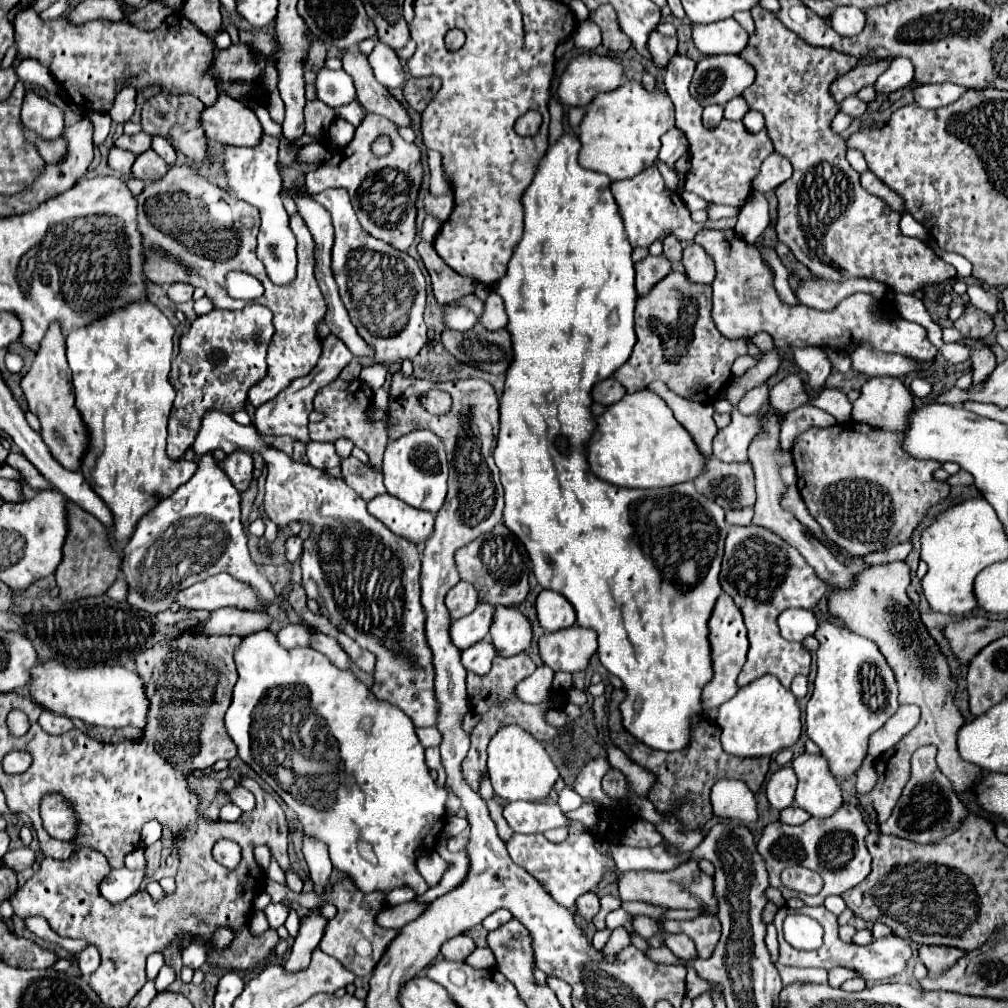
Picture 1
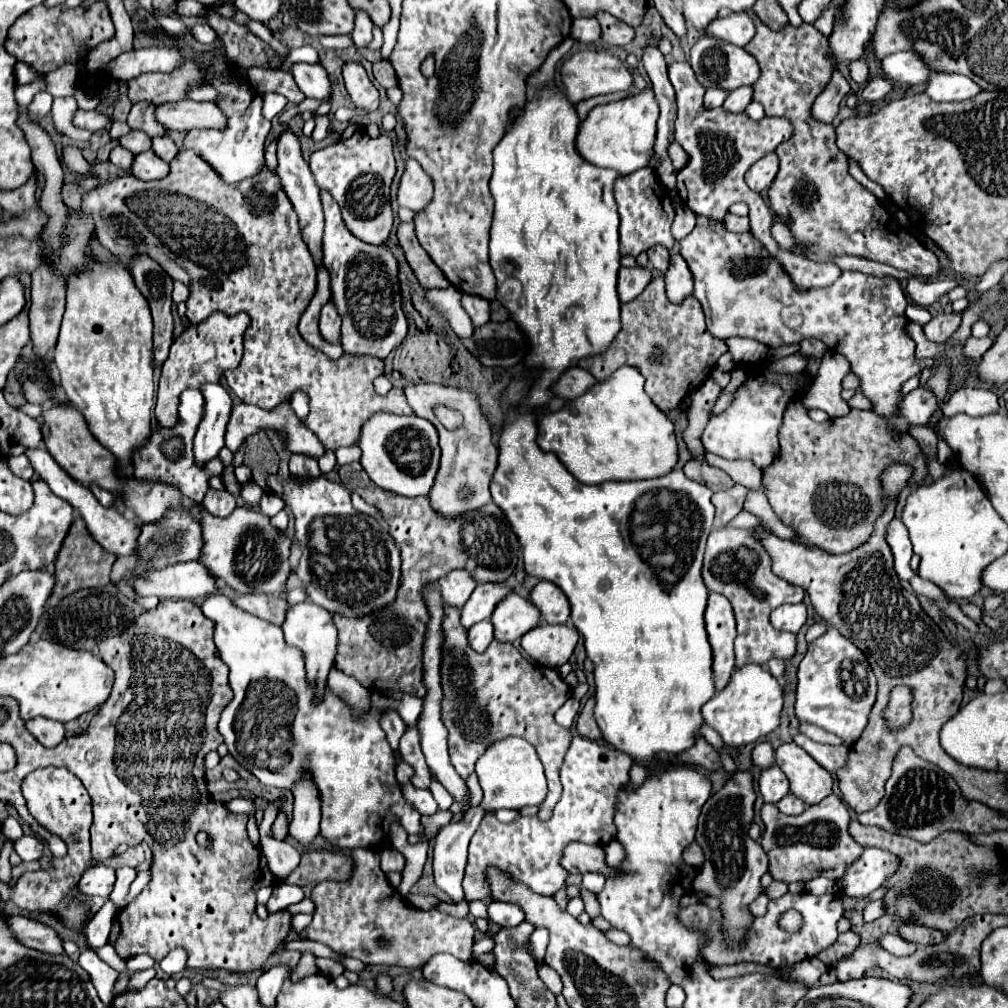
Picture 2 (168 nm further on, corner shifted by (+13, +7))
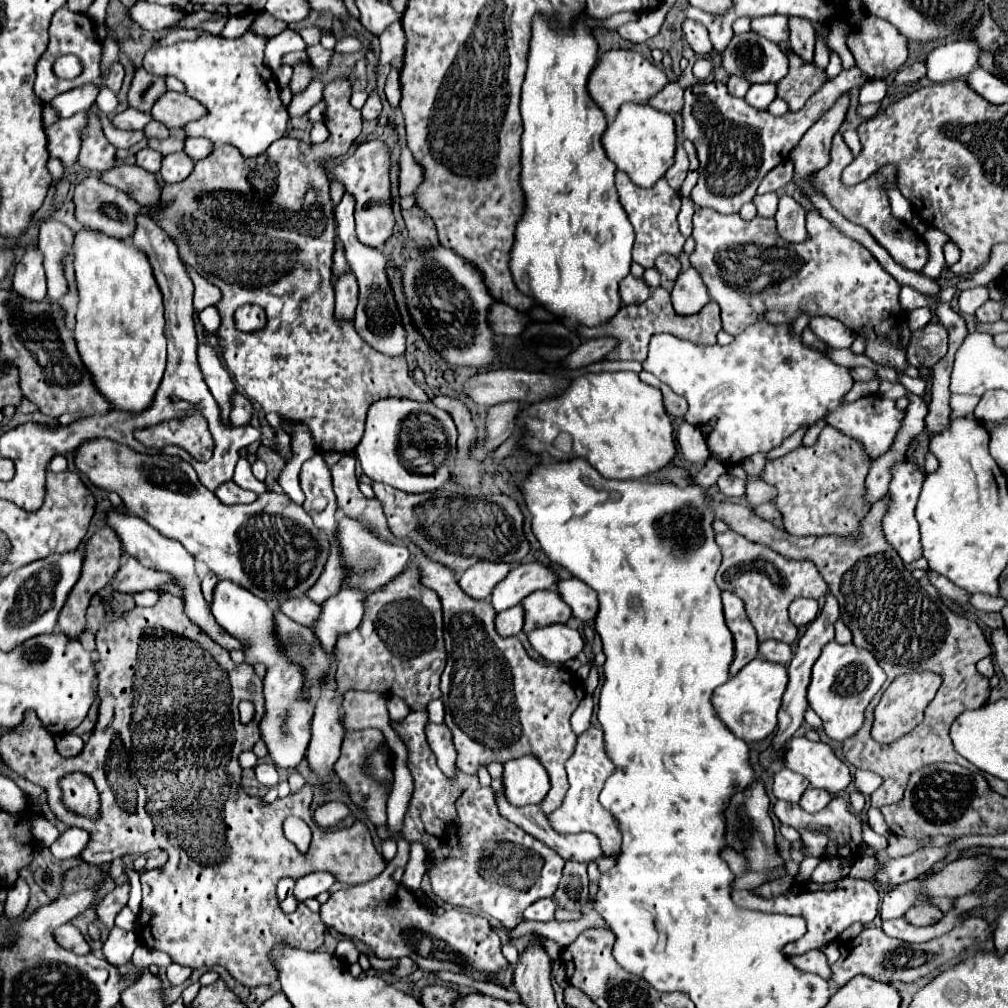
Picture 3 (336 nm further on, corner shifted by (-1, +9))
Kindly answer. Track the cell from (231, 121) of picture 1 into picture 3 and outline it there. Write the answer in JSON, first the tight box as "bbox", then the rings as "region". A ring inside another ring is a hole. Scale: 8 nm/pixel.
{"bbox":[151,91,207,129],"region":[[[169,91],[163,97],[159,97],[159,101],[151,109],[151,115],[155,121],[167,125],[169,129],[175,129],[175,127],[185,127],[187,123],[205,117],[207,109],[205,105],[201,105],[199,101],[195,101],[193,97],[185,93]]]}

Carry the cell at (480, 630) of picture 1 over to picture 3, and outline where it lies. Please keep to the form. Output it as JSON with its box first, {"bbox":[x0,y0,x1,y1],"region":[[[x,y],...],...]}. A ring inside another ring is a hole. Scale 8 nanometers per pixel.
{"bbox":[491,563,557,613],"region":[[[541,563],[515,565],[507,577],[493,589],[491,605],[497,613],[519,605],[529,593],[539,589],[551,589],[557,585],[557,577]]]}

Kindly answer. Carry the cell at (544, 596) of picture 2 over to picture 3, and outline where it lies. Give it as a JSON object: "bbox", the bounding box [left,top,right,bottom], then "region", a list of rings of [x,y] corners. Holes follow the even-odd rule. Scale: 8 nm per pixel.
{"bbox":[557,577,597,623],"region":[[[573,577],[567,581],[559,581],[557,593],[571,607],[571,613],[575,619],[579,619],[583,623],[593,621],[593,617],[597,613],[597,597],[589,585],[585,585],[583,581]]]}

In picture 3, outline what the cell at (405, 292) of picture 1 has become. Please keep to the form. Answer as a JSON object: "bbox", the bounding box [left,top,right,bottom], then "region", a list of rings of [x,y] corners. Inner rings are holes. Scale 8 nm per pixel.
{"bbox":[335,193,407,357],"region":[[[345,193],[341,203],[335,209],[335,217],[337,217],[337,233],[343,241],[345,247],[345,257],[349,263],[351,273],[355,275],[357,283],[359,283],[359,305],[357,305],[357,315],[353,319],[357,333],[375,349],[379,349],[381,353],[387,353],[391,357],[395,355],[403,355],[405,353],[405,341],[407,341],[407,331],[403,327],[401,315],[397,311],[397,303],[391,291],[391,283],[387,277],[387,257],[369,245],[363,245],[357,235],[355,235],[355,221],[353,221],[353,209],[355,209],[355,199]]]}

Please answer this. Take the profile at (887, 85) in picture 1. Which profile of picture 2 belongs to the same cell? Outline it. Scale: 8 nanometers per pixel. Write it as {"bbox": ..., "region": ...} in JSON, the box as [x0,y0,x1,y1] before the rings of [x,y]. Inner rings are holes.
{"bbox":[883,51,935,85],"region":[[[903,51],[903,53],[893,53],[883,59],[883,75],[889,77],[891,81],[897,83],[907,83],[907,85],[921,85],[935,75],[935,71],[917,55],[917,51]]]}

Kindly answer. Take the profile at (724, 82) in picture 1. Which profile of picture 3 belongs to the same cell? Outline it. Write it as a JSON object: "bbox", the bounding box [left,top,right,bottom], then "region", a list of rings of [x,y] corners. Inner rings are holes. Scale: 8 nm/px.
{"bbox":[721,31,787,83],"region":[[[753,31],[733,35],[721,63],[729,75],[743,75],[749,83],[777,83],[787,75],[787,55]]]}

